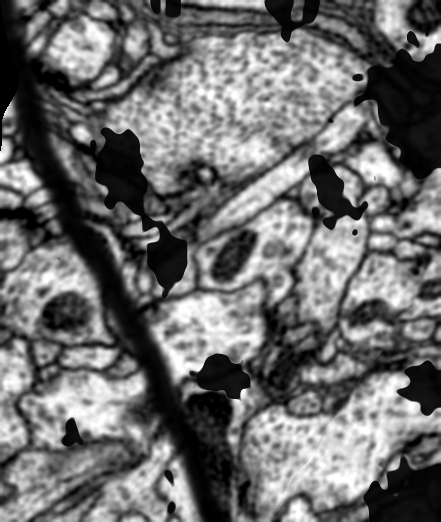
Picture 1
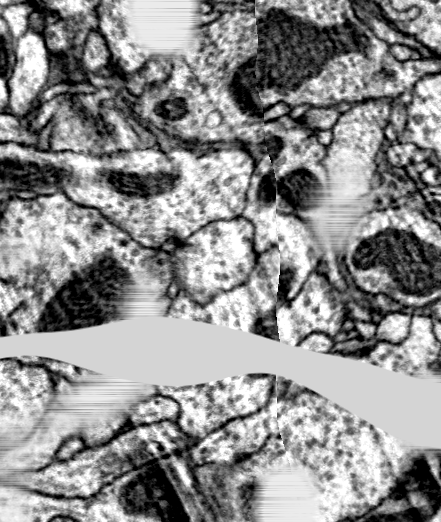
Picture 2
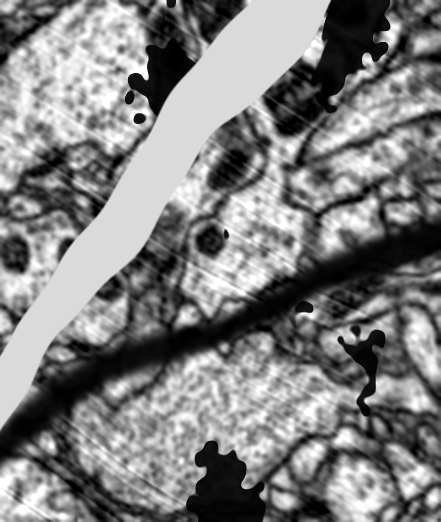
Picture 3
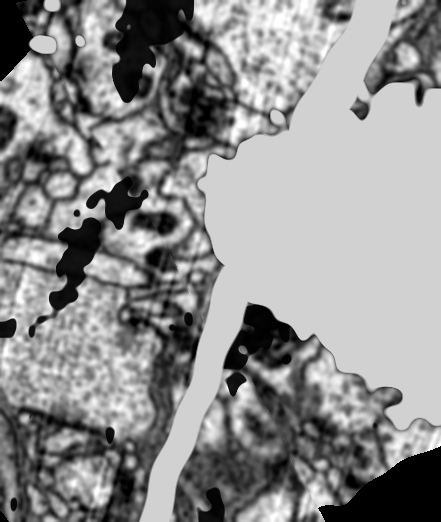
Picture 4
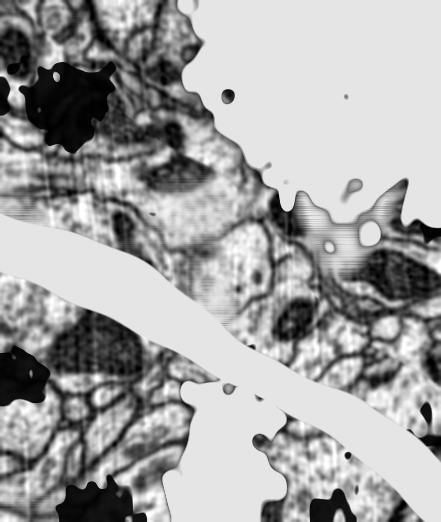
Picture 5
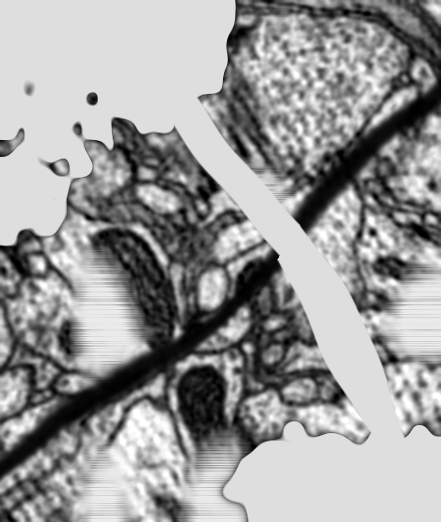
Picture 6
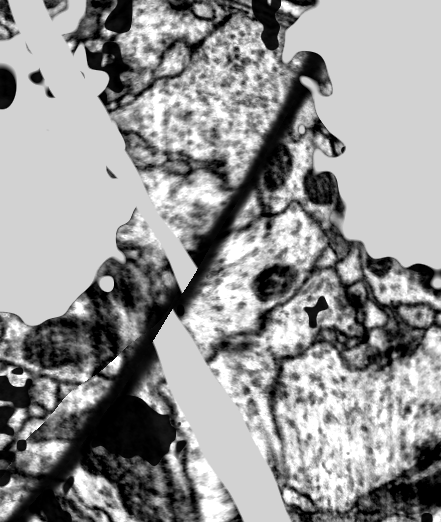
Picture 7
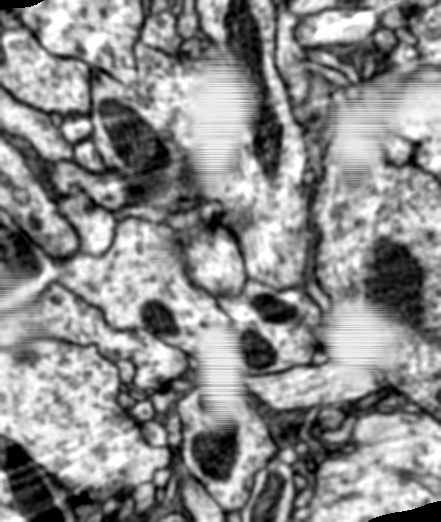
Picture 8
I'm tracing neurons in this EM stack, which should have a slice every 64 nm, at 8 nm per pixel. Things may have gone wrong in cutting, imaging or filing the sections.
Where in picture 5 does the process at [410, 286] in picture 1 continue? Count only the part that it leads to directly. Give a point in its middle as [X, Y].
[396, 275]

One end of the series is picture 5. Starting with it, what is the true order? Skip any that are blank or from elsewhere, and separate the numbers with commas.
5, 2, 8, 7, 3, 4, 1, 6

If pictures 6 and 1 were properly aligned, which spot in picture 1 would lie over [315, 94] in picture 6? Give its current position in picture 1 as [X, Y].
[269, 99]

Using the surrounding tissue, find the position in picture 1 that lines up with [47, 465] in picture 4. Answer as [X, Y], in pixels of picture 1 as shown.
[119, 25]

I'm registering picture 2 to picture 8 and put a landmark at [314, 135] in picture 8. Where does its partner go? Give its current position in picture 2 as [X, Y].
[126, 136]

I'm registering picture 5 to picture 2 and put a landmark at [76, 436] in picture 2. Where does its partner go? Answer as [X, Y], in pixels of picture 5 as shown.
[83, 444]

